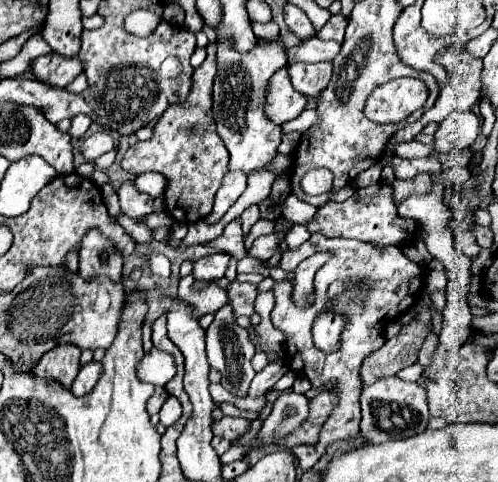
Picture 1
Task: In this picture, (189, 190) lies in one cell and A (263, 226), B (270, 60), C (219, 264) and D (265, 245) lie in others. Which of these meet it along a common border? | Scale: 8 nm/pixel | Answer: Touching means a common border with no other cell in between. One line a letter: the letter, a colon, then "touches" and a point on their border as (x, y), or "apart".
A: apart
B: touches (211, 109)
C: apart
D: apart

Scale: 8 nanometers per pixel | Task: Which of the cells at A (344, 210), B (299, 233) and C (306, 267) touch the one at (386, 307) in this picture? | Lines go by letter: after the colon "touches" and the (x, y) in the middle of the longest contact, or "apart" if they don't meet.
A: touches (357, 240)
B: touches (299, 245)
C: touches (319, 269)

